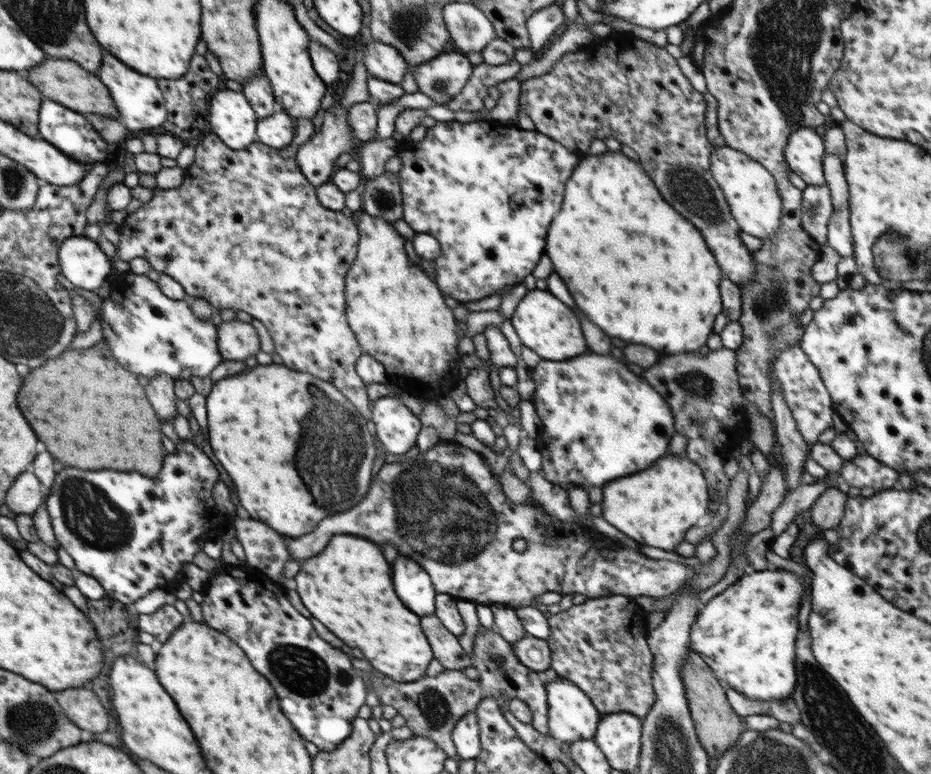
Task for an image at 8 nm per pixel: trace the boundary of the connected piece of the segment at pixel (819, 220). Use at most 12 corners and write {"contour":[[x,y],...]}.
{"contour":[[827,183],[802,194],[802,228],[820,245],[832,217]]}

